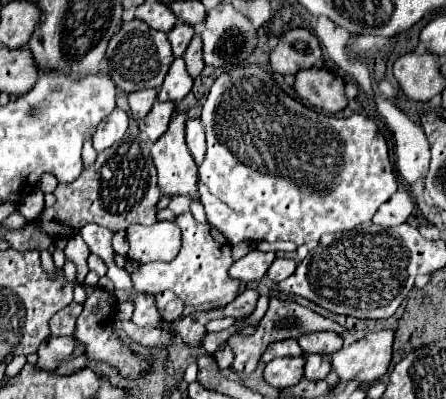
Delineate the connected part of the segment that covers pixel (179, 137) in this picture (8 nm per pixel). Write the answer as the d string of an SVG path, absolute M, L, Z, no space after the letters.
M185 114L171 118L167 132L153 144L151 156L157 168L157 186L163 196L197 198L197 164L185 144Z

